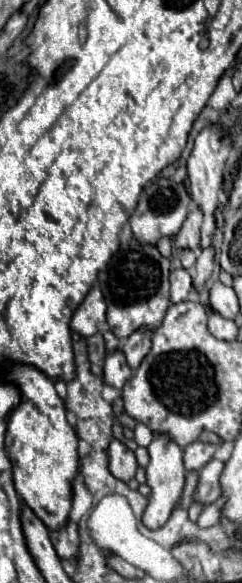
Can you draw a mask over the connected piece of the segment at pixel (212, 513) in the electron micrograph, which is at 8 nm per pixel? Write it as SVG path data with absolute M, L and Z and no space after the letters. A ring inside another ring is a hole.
M221 496L221 498L219 498L215 504L207 506L207 508L201 512L201 516L199 516L199 520L197 520L199 528L209 528L209 526L215 526L215 524L219 524L219 520L221 520L221 514L219 514L219 510L221 510L223 502L225 502L225 498Z

